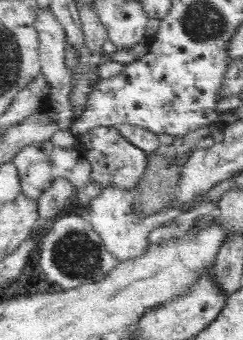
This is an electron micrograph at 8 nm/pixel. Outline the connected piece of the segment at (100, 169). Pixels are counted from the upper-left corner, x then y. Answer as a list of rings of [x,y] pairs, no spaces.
[[[115,126],[91,129],[89,133],[81,136],[80,144],[81,153],[92,166],[92,182],[96,182],[103,188],[118,188],[125,192],[136,189],[148,167],[148,154],[124,139],[115,130]]]

